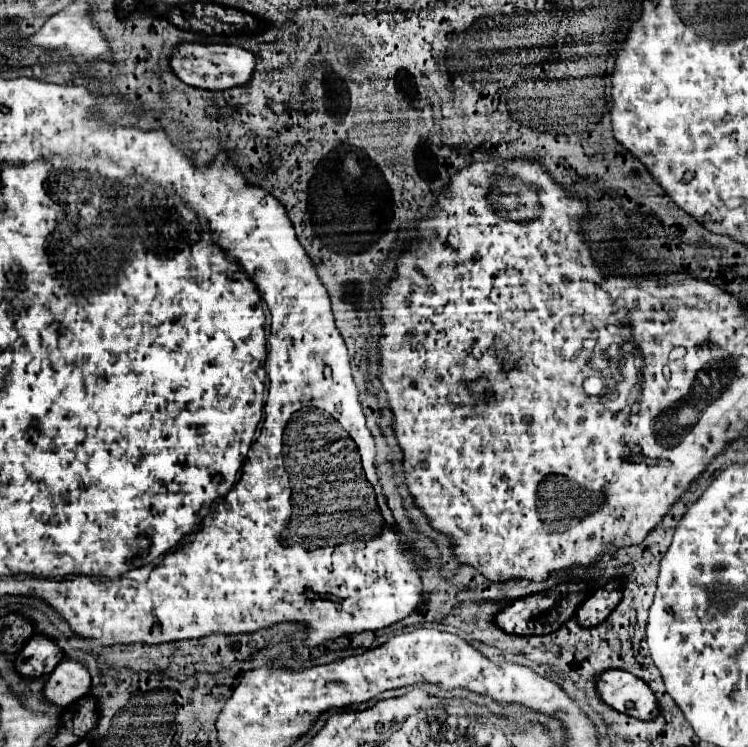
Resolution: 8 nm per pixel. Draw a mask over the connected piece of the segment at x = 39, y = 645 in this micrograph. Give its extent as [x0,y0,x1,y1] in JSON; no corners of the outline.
[15,634,63,678]

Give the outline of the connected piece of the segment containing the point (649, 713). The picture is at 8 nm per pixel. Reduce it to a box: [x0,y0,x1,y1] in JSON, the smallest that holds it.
[597,672,659,720]

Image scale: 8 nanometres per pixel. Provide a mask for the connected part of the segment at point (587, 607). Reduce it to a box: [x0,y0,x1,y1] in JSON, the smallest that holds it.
[577,578,623,626]

